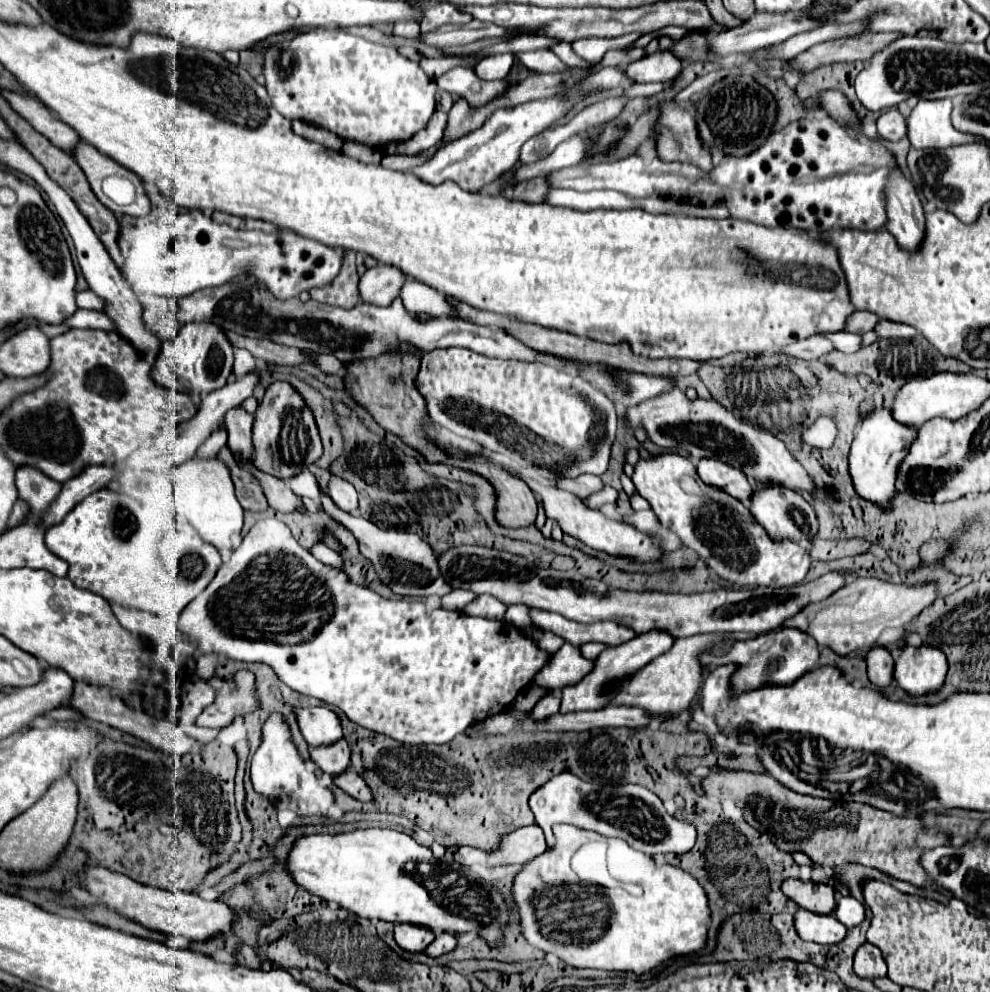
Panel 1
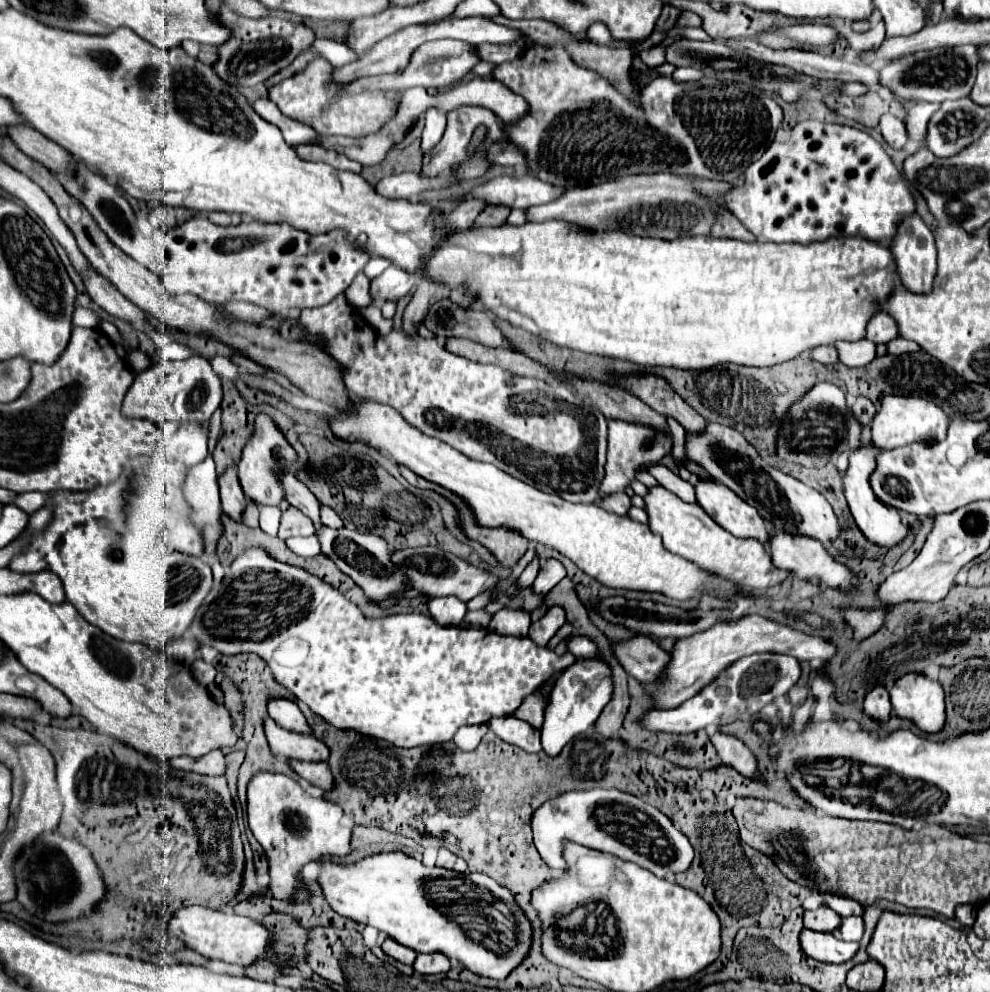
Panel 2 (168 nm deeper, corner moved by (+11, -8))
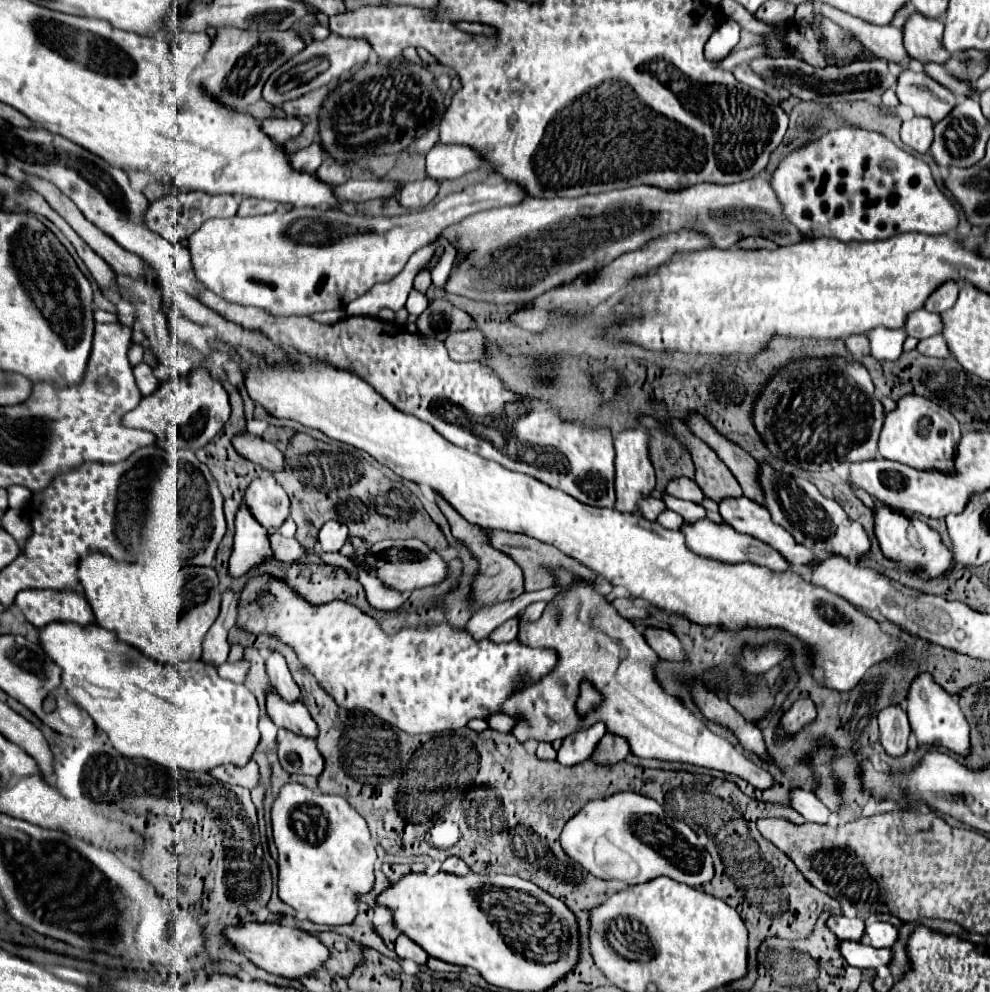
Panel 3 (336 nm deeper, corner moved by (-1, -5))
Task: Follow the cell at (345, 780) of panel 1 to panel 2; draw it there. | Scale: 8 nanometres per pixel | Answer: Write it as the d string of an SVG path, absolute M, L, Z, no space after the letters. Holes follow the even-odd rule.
M290 762L296 774L300 774L310 784L328 792L332 788L332 770L328 770L328 762Z

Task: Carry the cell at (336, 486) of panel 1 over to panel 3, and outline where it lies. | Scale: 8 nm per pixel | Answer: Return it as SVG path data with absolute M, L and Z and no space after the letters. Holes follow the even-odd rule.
M338 521L324 523L324 527L318 533L318 543L320 543L322 551L336 553L342 549L346 539L348 539L348 527L344 523L338 523Z

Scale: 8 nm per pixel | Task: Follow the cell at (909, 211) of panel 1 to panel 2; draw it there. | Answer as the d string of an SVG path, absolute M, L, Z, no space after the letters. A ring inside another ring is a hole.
M912 214L912 218L902 218L900 226L896 228L896 238L892 238L890 242L890 250L896 258L896 268L902 284L916 294L928 292L932 288L932 280L936 274L936 246L932 230L922 222L918 214Z

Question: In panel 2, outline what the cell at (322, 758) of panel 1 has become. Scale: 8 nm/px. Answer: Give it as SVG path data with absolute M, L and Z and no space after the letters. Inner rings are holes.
M272 718L264 722L268 744L274 756L282 756L286 760L300 760L300 762L326 762L328 760L328 746L314 738L314 734L296 734L280 728Z

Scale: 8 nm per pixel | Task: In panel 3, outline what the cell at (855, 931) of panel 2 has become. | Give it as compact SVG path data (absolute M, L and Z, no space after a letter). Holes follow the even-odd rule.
M866 923L866 943L870 943L872 947L886 947L890 949L894 943L898 941L898 927L894 927L892 923Z

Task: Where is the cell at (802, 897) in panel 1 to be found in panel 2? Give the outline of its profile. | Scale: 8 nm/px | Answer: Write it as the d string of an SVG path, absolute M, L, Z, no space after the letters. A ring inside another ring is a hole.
M820 906L818 910L804 910L804 926L818 932L834 932L840 926L840 916L828 906Z

